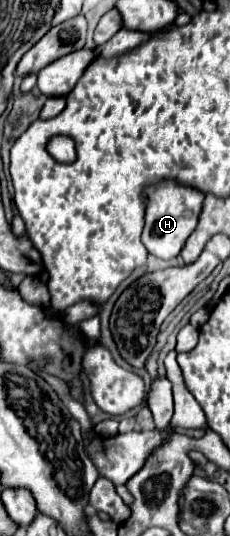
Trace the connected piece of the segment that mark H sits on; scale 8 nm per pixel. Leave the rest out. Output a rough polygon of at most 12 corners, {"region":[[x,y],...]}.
{"region":[[147,188],[141,242],[163,260],[197,226],[199,190]]}

